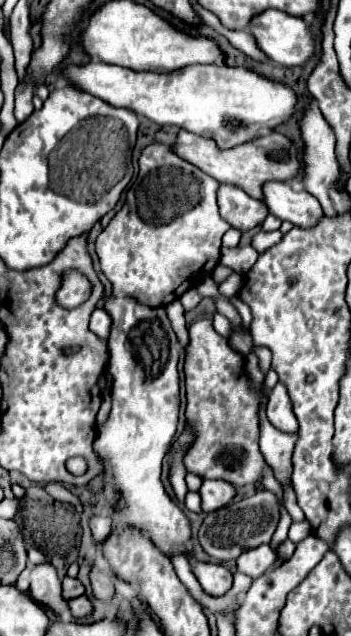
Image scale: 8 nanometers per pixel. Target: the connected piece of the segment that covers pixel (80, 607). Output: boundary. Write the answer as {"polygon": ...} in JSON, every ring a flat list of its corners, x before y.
{"polygon":[[78,596,78,598,72,598,70,602,70,610,72,610,72,616,74,618,84,618,92,612,92,602,88,596]]}

